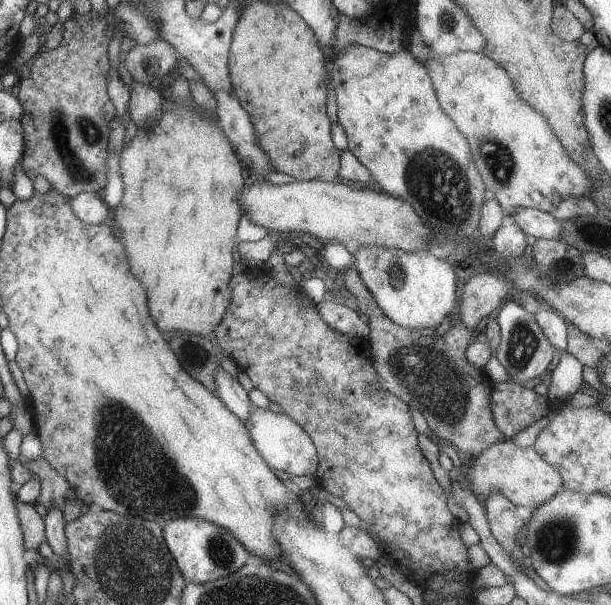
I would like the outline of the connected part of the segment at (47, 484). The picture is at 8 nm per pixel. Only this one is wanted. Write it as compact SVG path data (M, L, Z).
M43 456L23 465L27 466L27 469L30 469L42 481L42 492L37 498L36 504L43 505L47 509L50 507L63 509L67 497L74 497L81 503L81 512L86 511L88 505L82 501L69 480L63 474L60 474Z

